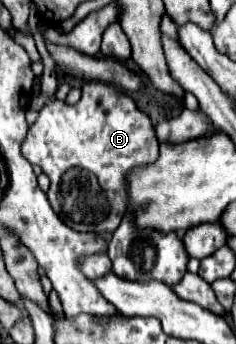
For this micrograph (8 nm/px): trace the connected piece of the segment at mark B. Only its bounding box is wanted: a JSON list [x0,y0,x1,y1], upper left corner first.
[21,81,159,233]

